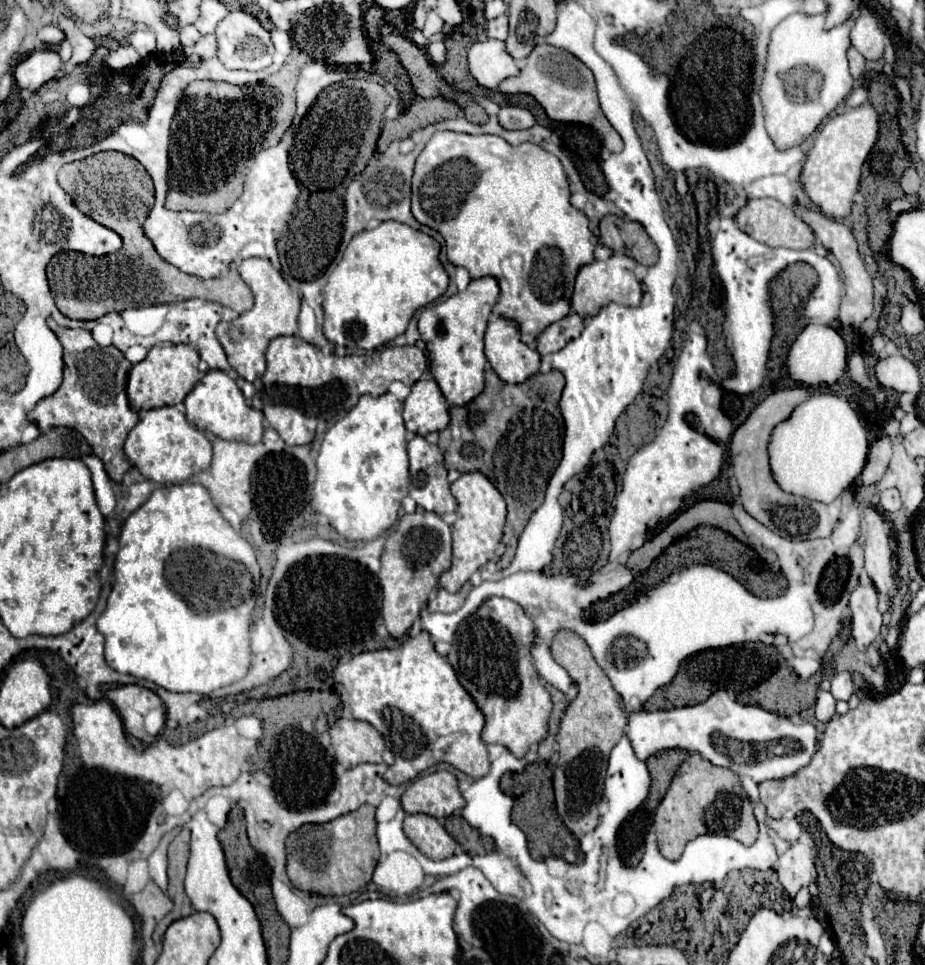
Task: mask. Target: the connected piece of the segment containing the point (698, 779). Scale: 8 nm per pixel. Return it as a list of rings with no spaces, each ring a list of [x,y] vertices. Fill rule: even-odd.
[[[692,753],[676,771],[666,797],[656,809],[654,831],[662,855],[676,859],[692,837],[704,833],[728,835],[742,845],[752,845],[758,837],[758,823],[752,813],[752,803],[742,789],[740,777],[730,769],[712,765],[710,761],[702,759],[700,753]]]

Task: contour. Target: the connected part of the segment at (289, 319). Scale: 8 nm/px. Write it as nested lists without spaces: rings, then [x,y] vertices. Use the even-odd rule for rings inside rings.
[[[244,259],[238,265],[240,277],[252,289],[256,303],[248,313],[241,314],[232,321],[221,321],[216,327],[216,337],[224,347],[230,365],[238,371],[238,375],[246,381],[256,381],[266,371],[266,347],[274,337],[294,335],[298,331],[298,313],[300,313],[300,295],[290,289],[290,285],[282,279],[280,271],[268,259]]]

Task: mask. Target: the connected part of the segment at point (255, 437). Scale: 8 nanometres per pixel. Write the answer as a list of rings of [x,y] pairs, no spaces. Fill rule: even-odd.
[[[208,371],[200,383],[186,395],[186,417],[190,423],[194,423],[198,429],[208,431],[220,439],[228,441],[248,441],[258,443],[264,433],[264,413],[252,409],[242,391],[238,389],[236,381],[230,379],[224,371]]]

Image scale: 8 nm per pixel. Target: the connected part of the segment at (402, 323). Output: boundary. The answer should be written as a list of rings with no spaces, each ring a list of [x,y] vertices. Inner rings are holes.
[[[382,221],[376,229],[358,233],[324,287],[326,339],[342,347],[376,349],[402,335],[420,307],[446,293],[448,275],[438,253],[438,241],[398,221]]]

